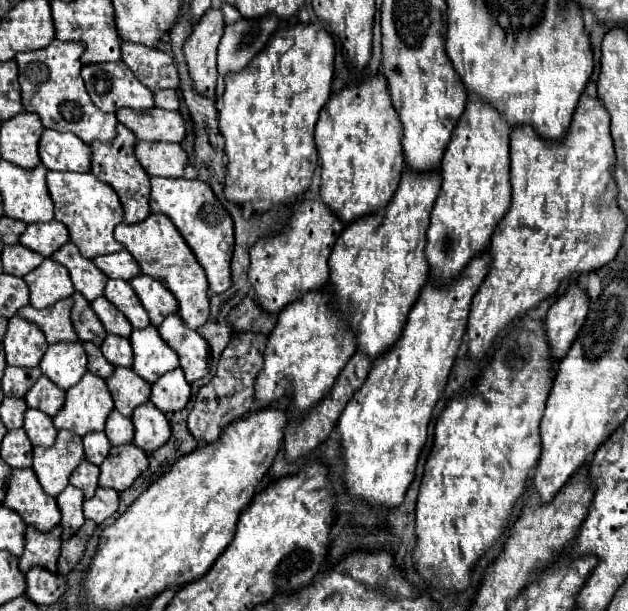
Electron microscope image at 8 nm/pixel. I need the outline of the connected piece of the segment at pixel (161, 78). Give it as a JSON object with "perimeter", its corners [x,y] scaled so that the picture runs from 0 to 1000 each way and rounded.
{"perimeter":[[[213,69],[194,72],[194,101],[210,115],[210,121],[239,147],[283,144],[283,118],[274,92],[248,79],[236,79]]]}

